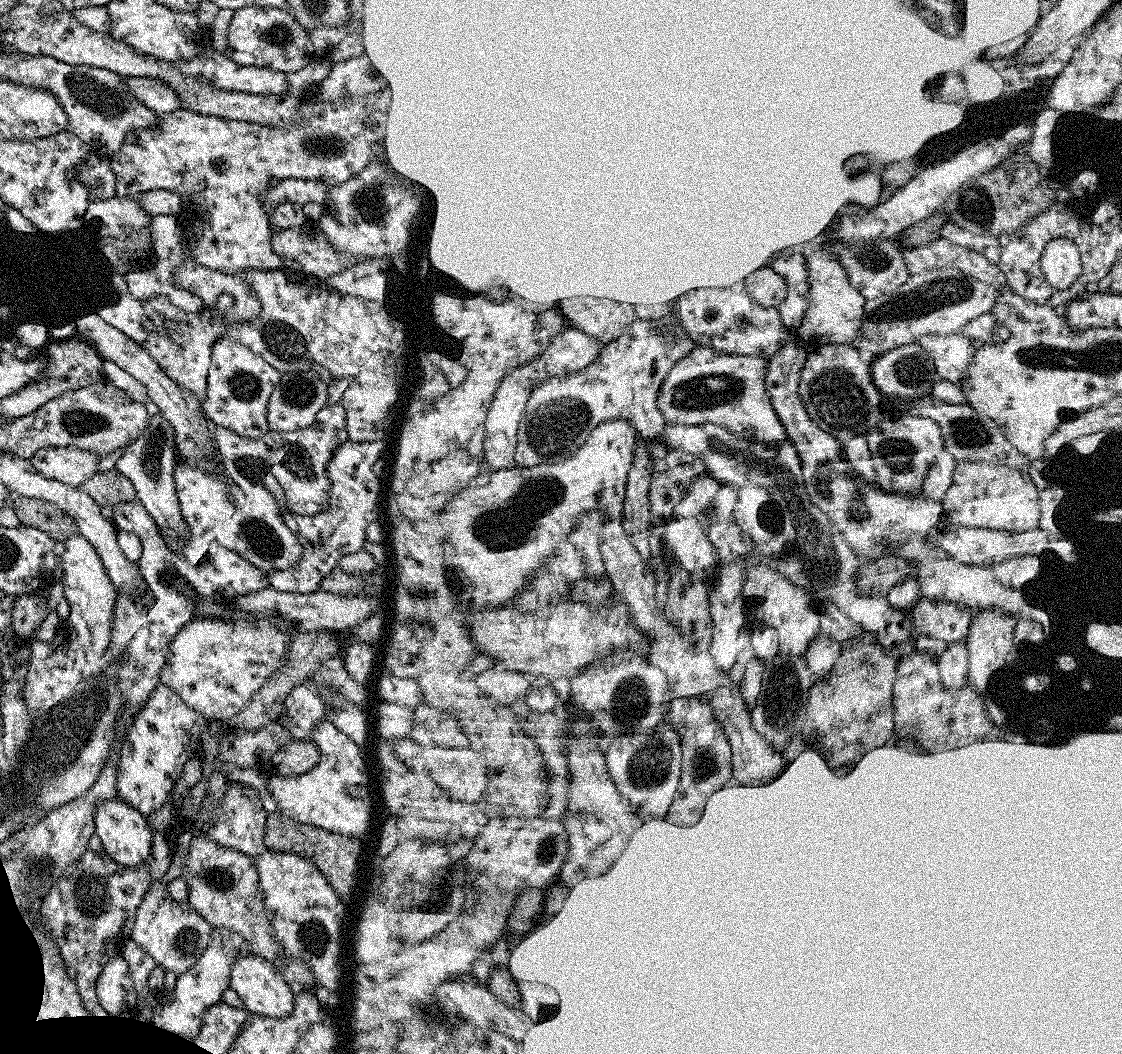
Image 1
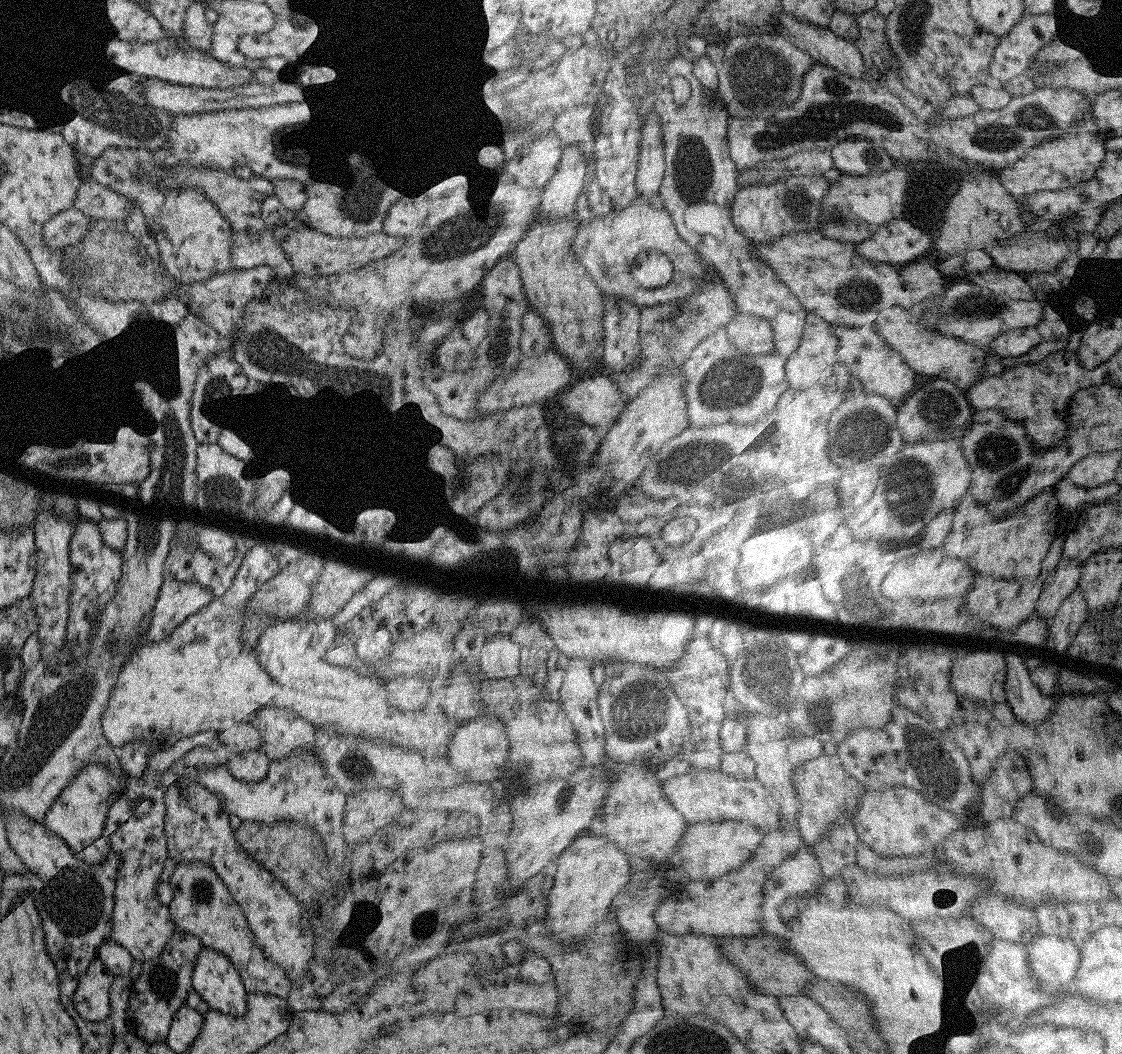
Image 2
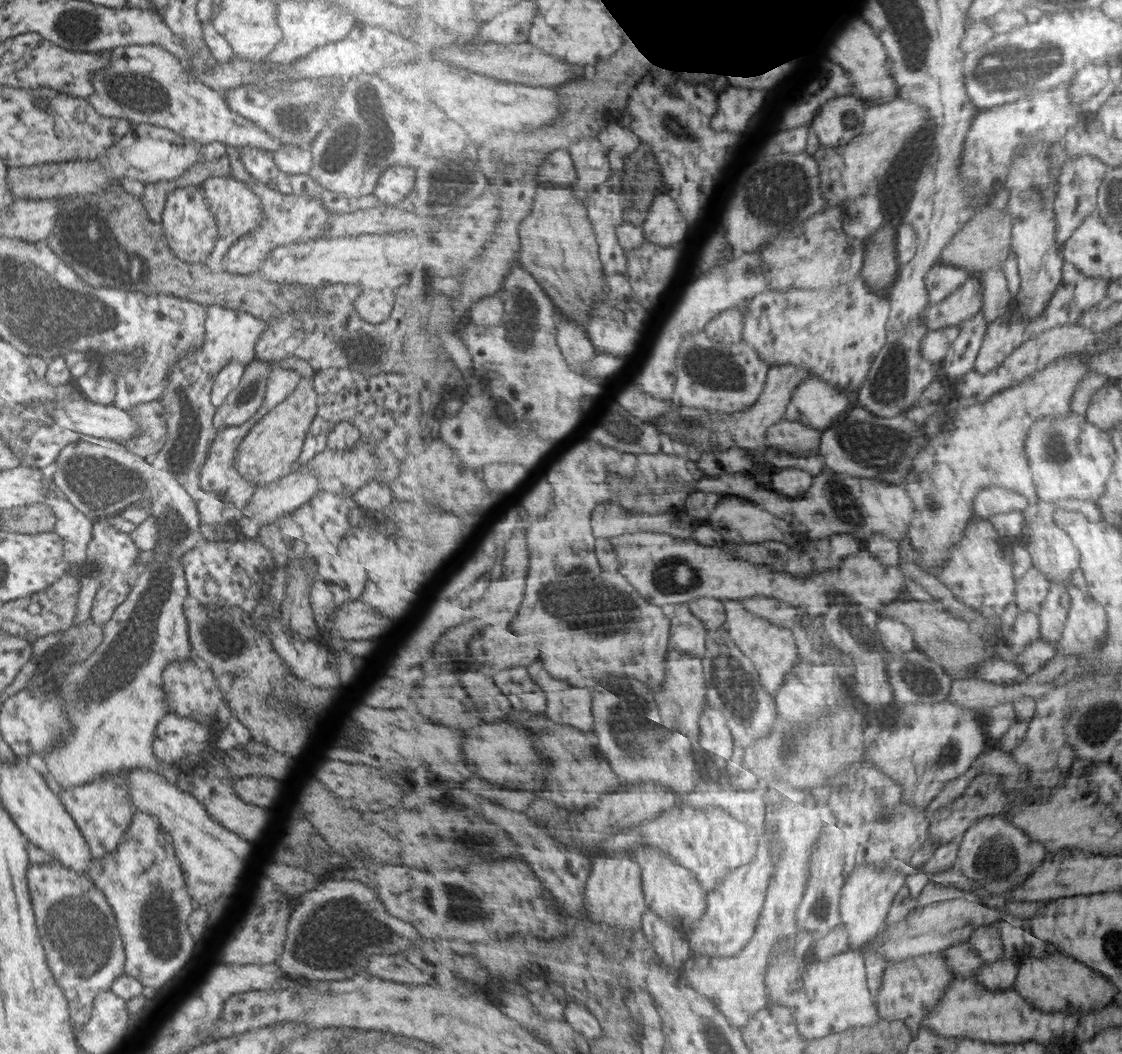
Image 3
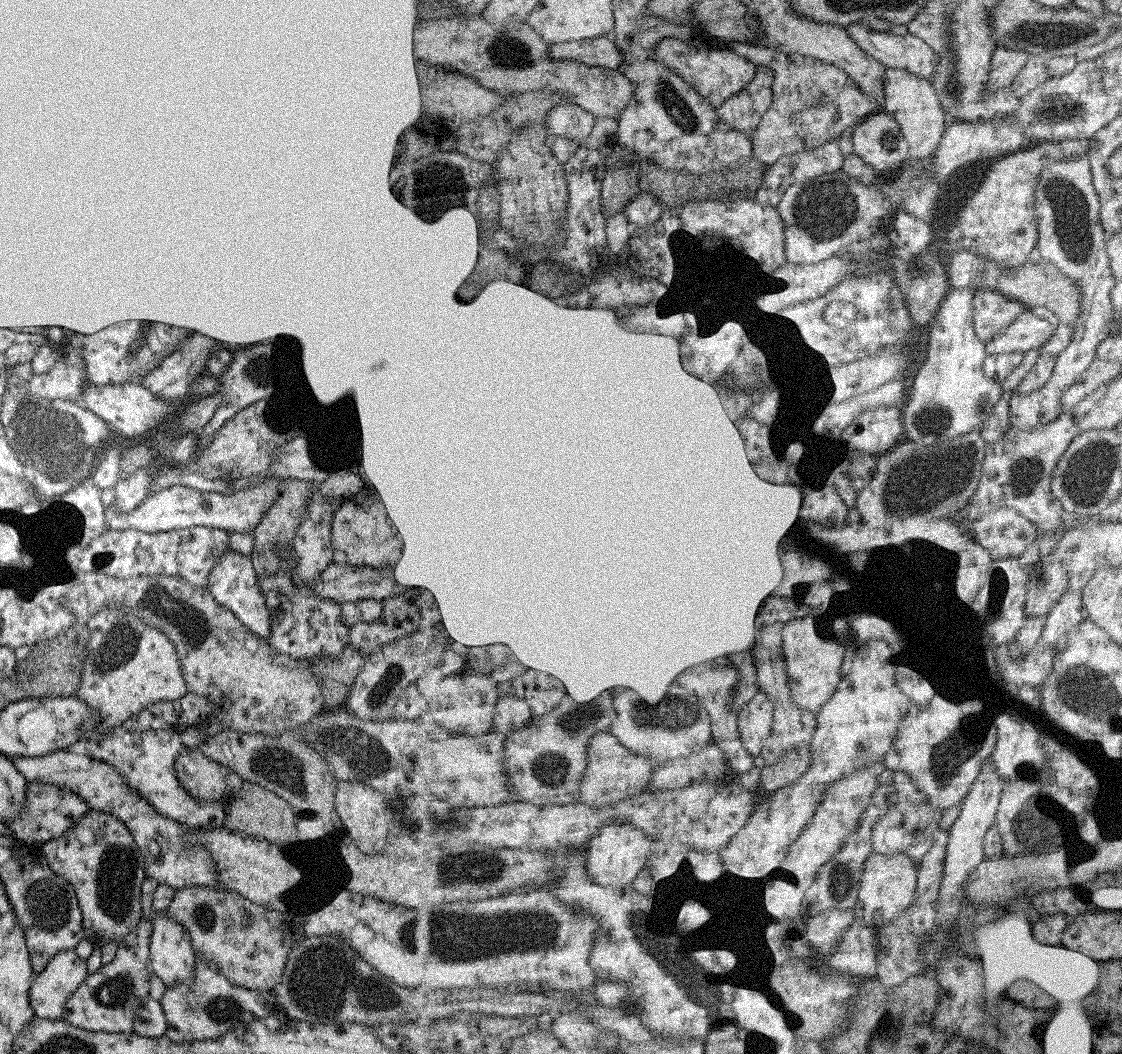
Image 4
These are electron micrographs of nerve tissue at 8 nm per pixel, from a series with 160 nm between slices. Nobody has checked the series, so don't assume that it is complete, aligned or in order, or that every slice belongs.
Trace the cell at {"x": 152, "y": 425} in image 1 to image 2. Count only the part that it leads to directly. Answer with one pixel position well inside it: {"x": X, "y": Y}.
{"x": 60, "y": 732}

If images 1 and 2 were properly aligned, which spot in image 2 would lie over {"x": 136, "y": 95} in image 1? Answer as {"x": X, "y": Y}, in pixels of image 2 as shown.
{"x": 120, "y": 91}

